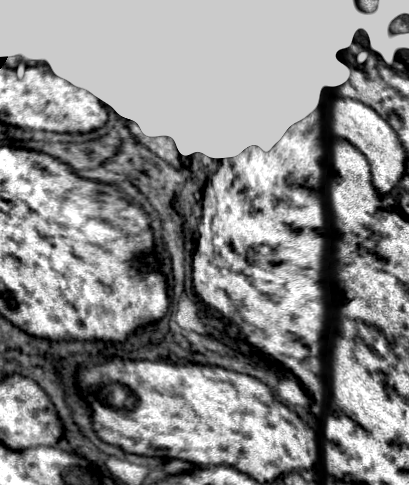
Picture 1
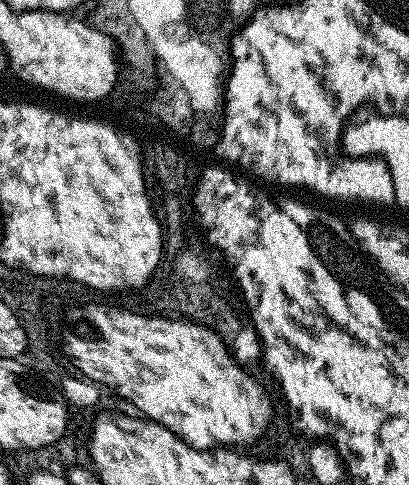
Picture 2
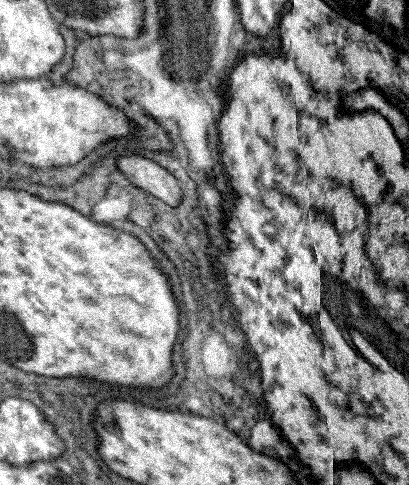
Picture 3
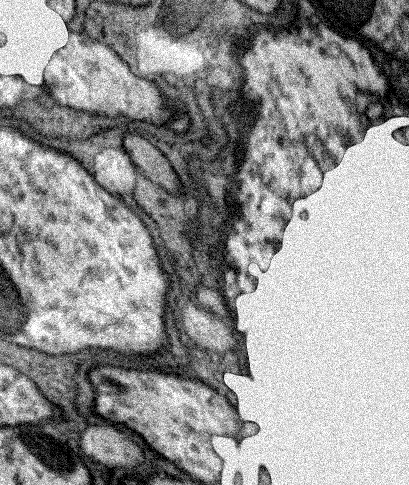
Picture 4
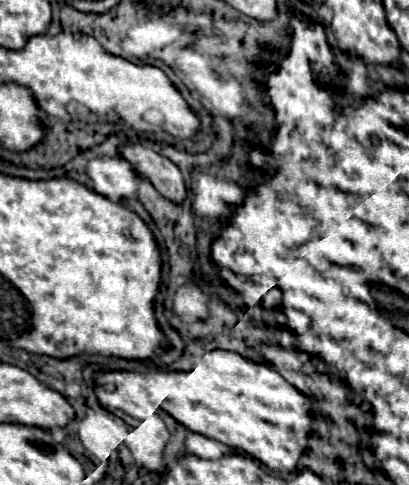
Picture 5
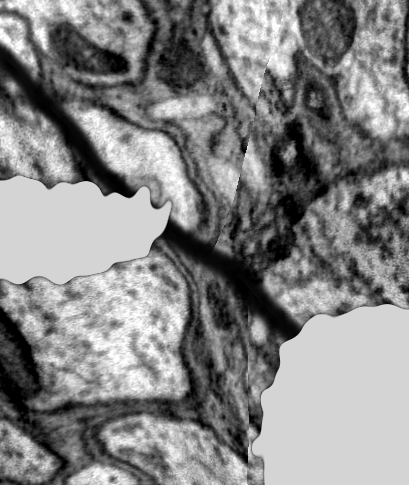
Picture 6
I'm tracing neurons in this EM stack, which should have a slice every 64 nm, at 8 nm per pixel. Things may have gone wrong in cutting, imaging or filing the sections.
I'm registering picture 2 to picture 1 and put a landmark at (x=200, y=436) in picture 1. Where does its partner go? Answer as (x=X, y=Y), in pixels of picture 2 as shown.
(x=143, y=383)

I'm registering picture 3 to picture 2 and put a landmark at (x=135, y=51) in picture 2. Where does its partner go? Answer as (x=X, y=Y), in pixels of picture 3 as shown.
(x=105, y=102)

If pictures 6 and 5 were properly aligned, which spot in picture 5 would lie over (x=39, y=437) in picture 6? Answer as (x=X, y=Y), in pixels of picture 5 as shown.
(x=60, y=388)

